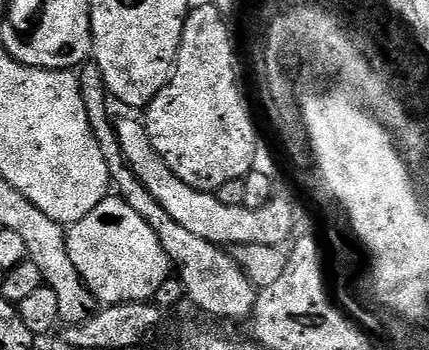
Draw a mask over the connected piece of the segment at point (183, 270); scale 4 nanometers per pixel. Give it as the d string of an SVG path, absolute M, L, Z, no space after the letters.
M88 63L79 70L78 74L87 120L90 122L94 139L98 143L98 149L105 158L106 169L111 177L111 186L115 189L117 196L126 201L126 205L138 213L150 225L150 229L153 229L159 244L171 260L184 286L187 300L191 300L198 308L214 317L247 320L256 304L257 288L249 281L244 270L227 250L214 246L212 242L203 241L202 237L197 237L194 233L187 232L182 225L178 224L178 221L173 221L171 216L167 215L166 209L162 209L162 205L150 193L147 193L133 171L126 165L125 155L118 144L115 124L108 113L110 96L101 70L94 63Z

